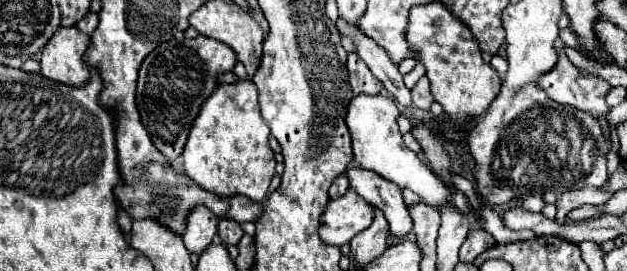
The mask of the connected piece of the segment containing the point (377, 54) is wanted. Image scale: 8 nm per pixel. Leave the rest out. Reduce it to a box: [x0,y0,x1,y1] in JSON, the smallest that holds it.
[337,19,413,107]

